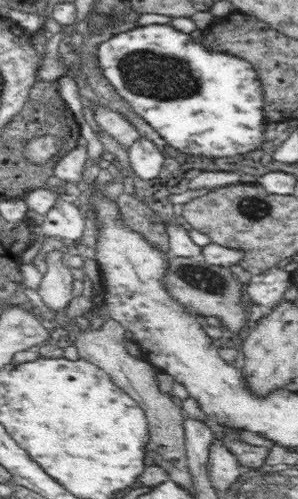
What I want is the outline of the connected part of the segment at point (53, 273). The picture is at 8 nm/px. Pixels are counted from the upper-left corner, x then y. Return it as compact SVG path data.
M54 250L47 253L44 258L47 270L37 289L42 301L55 313L65 311L73 300L74 276L70 274L69 268L62 263L64 250Z

